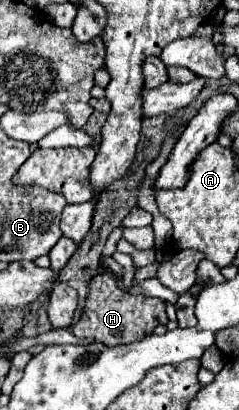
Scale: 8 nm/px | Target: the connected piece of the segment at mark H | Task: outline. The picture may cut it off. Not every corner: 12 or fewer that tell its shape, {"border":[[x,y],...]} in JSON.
{"border":[[96,274],[76,338],[118,346],[168,324],[160,298]]}

